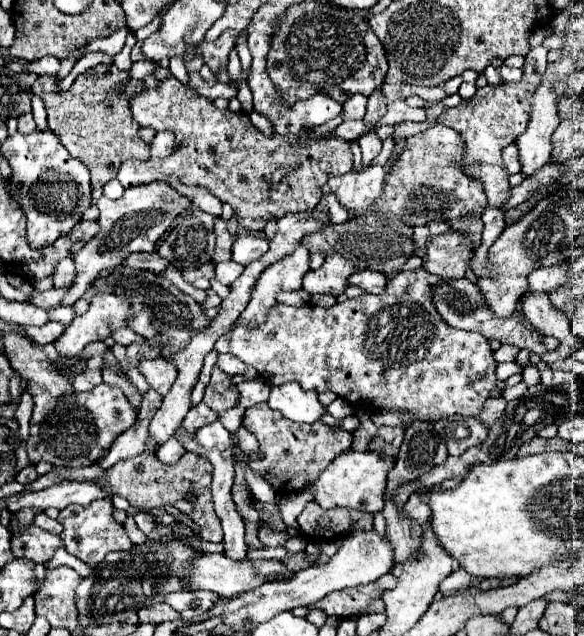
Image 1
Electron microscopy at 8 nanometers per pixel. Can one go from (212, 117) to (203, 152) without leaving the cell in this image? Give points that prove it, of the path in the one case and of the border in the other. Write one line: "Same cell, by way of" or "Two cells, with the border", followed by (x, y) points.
Same cell, by way of (207, 135)

